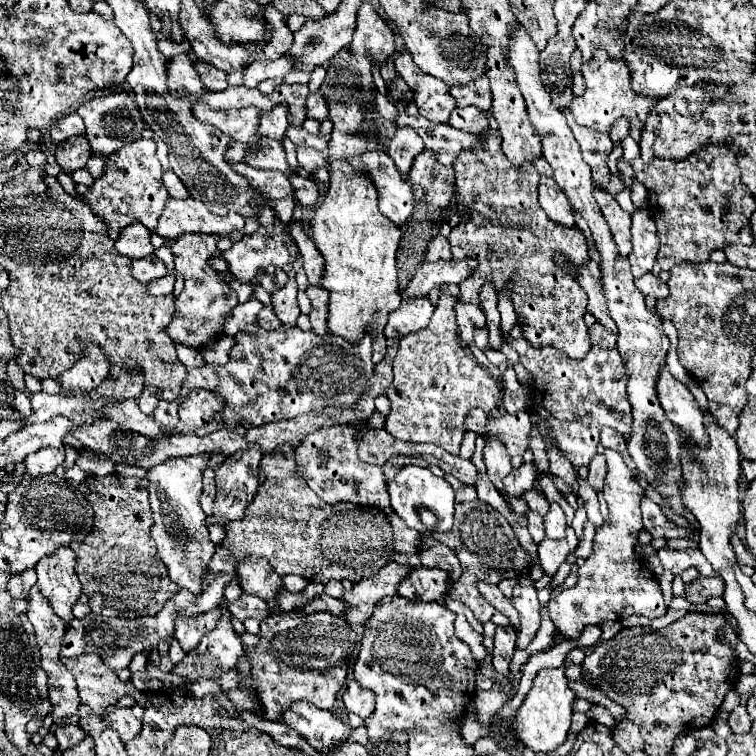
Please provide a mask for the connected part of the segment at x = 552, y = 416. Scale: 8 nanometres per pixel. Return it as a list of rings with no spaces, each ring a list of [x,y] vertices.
[[[599,322],[589,328],[591,334],[591,350],[583,360],[567,360],[565,354],[547,346],[533,348],[521,334],[521,326],[517,324],[511,330],[509,340],[505,340],[511,348],[515,348],[521,356],[521,364],[533,374],[533,404],[531,418],[543,418],[553,428],[553,442],[565,452],[573,466],[581,468],[591,462],[597,452],[599,432],[603,426],[611,426],[621,434],[629,434],[631,430],[631,404],[627,400],[625,384],[627,372],[623,368],[623,360],[617,352],[617,336]]]

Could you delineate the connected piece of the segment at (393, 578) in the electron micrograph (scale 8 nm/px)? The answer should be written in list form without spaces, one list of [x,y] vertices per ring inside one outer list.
[[[389,562],[377,572],[377,576],[357,582],[349,592],[343,594],[343,598],[351,604],[347,620],[351,624],[363,624],[367,618],[371,618],[375,606],[379,606],[383,598],[395,596],[399,582],[403,582],[403,578],[407,578],[411,570],[411,566]]]

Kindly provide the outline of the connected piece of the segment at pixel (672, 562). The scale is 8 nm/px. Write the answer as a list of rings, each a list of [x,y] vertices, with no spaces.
[[[659,548],[657,556],[661,560],[661,564],[671,570],[673,574],[681,574],[685,568],[695,566],[699,570],[701,576],[713,576],[713,568],[711,564],[703,558],[701,550],[695,548],[687,548],[687,550],[671,550],[671,548]]]

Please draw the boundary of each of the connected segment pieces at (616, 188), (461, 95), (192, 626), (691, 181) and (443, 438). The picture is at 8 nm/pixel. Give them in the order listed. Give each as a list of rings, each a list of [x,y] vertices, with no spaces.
[[[611,174],[611,178],[609,178],[609,182],[603,186],[603,184],[595,184],[595,188],[599,188],[599,190],[603,190],[603,192],[609,192],[611,196],[617,196],[625,186],[623,186],[623,182],[615,176],[615,174]]]
[[[487,76],[477,78],[475,82],[471,82],[469,86],[451,86],[449,88],[453,98],[457,100],[457,106],[479,106],[483,110],[491,108],[491,90],[489,90],[489,82]]]
[[[215,608],[213,612],[201,614],[197,618],[175,622],[175,638],[179,640],[185,654],[191,654],[195,650],[195,646],[199,644],[199,640],[215,628],[217,618],[219,618],[219,608]]]
[[[709,146],[679,162],[655,158],[655,162],[643,164],[641,158],[635,158],[631,166],[635,178],[647,188],[651,218],[657,224],[661,242],[657,252],[661,270],[671,270],[681,260],[705,262],[709,260],[711,250],[723,248],[725,242],[739,242],[739,230],[749,226],[749,218],[755,212],[755,200],[741,182],[735,154]]]
[[[441,294],[437,310],[429,322],[429,326],[417,334],[409,334],[401,338],[399,352],[393,360],[393,374],[395,380],[387,390],[387,398],[391,402],[391,412],[385,420],[385,430],[403,442],[433,442],[441,448],[445,448],[449,454],[459,454],[459,446],[467,434],[465,418],[473,408],[481,408],[485,412],[491,412],[497,408],[499,402],[499,384],[489,372],[477,364],[477,360],[465,352],[465,348],[459,342],[459,326],[455,322],[455,296]]]

